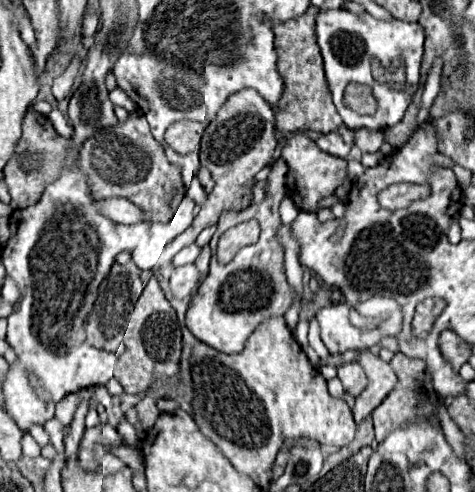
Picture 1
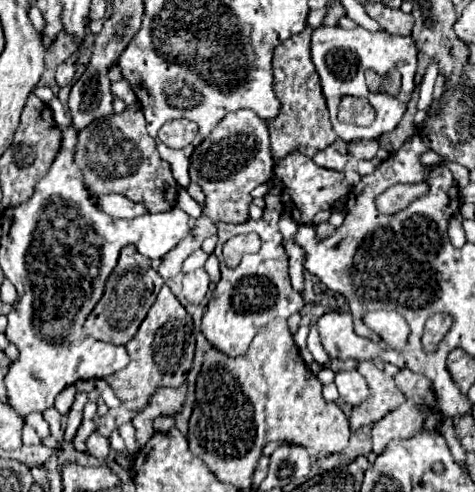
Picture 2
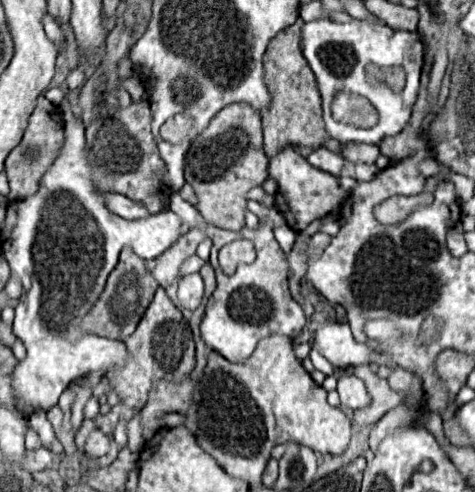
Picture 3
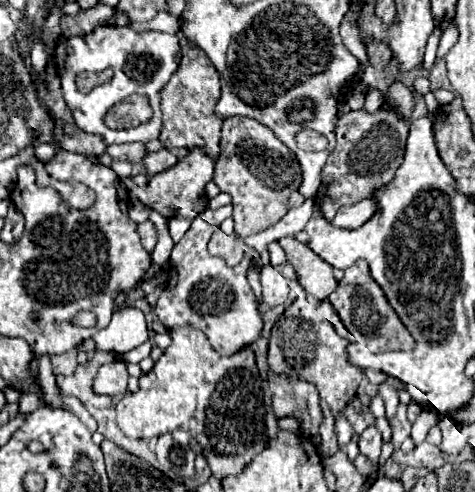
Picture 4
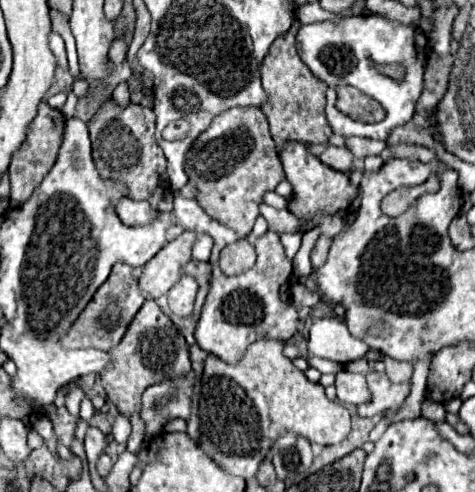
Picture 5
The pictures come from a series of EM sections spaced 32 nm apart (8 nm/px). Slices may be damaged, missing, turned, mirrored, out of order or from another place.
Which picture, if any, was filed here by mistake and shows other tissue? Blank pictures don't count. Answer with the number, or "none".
none

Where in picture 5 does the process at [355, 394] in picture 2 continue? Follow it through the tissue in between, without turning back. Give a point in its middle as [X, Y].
[352, 387]

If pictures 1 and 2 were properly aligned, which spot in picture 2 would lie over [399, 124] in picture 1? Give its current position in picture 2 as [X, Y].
[394, 130]

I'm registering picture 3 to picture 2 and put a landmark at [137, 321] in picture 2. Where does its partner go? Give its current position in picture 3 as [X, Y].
[137, 319]

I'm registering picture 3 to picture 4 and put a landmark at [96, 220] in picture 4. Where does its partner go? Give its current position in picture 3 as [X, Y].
[371, 234]

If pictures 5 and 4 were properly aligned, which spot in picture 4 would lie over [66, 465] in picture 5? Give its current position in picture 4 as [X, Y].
[402, 462]

